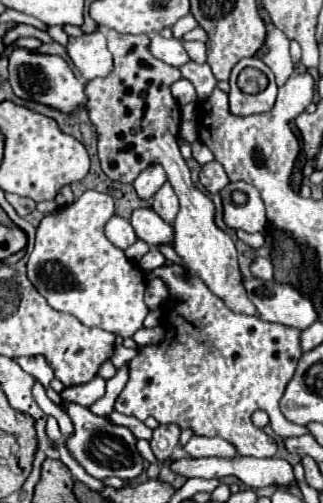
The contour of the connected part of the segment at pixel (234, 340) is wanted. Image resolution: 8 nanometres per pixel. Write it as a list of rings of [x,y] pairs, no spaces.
[[[169,264],[169,266],[161,266],[159,270],[153,270],[151,274],[147,274],[147,278],[155,278],[155,276],[157,276],[157,278],[163,278],[163,280],[167,282],[171,296],[175,296],[175,298],[171,300],[171,310],[177,310],[177,312],[173,312],[173,314],[167,318],[167,326],[169,326],[169,328],[167,328],[165,340],[159,342],[159,344],[155,344],[155,346],[145,346],[145,348],[141,348],[139,356],[135,356],[135,358],[131,360],[129,382],[127,382],[127,386],[123,388],[123,392],[119,394],[119,398],[117,398],[117,402],[115,402],[115,410],[121,412],[121,414],[125,414],[125,416],[135,416],[137,420],[145,420],[145,418],[153,416],[159,424],[171,424],[171,422],[175,422],[175,424],[179,424],[181,428],[193,428],[193,432],[199,434],[199,436],[221,436],[221,438],[225,438],[227,442],[231,442],[231,444],[235,446],[235,450],[237,450],[239,456],[257,456],[257,458],[275,456],[275,452],[277,452],[275,440],[273,440],[271,436],[267,436],[261,428],[255,428],[255,426],[253,426],[251,414],[253,414],[255,410],[269,410],[269,408],[271,408],[271,410],[275,412],[275,410],[279,408],[279,400],[281,400],[281,396],[283,396],[283,392],[285,392],[285,386],[287,386],[287,382],[291,380],[291,376],[293,376],[293,372],[295,372],[295,368],[297,368],[297,362],[299,362],[299,358],[301,358],[301,354],[303,354],[301,342],[299,342],[301,332],[299,332],[297,328],[291,328],[291,326],[265,322],[265,320],[261,320],[261,318],[257,318],[257,316],[247,316],[247,314],[235,314],[235,312],[231,312],[197,276],[193,276],[193,274],[187,276],[185,270],[183,270],[183,266]]]

